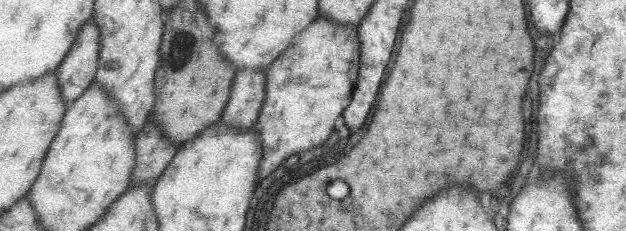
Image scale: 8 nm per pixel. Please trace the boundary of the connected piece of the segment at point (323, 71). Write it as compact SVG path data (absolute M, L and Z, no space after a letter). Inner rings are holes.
M324 16L315 22L292 40L292 46L288 46L284 56L268 70L268 100L261 110L259 123L255 124L263 142L260 178L270 176L292 153L306 152L328 140L336 120L352 102L362 68L359 27L336 24Z

